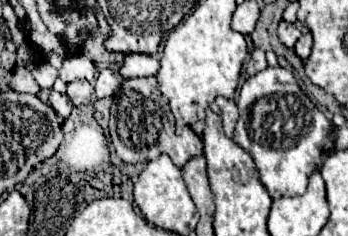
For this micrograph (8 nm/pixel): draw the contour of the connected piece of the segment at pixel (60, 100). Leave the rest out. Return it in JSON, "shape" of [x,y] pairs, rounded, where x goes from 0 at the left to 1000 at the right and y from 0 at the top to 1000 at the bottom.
{"shape":[[[149,386],[149,394],[144,394],[138,445],[144,445],[144,453],[167,479],[167,496],[178,496],[178,504],[190,504],[190,496],[201,487],[201,470],[207,470],[207,436],[201,436],[195,403],[167,394],[167,386]]]}

